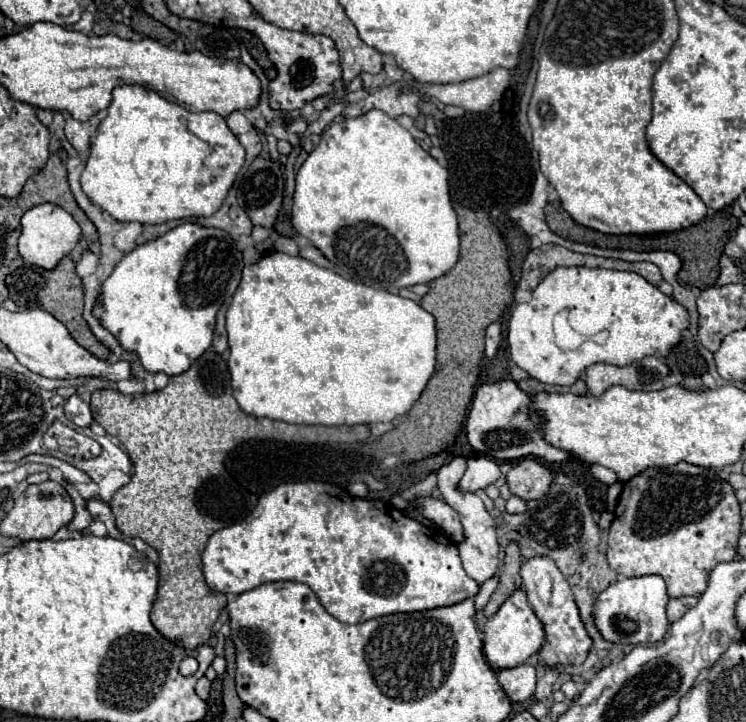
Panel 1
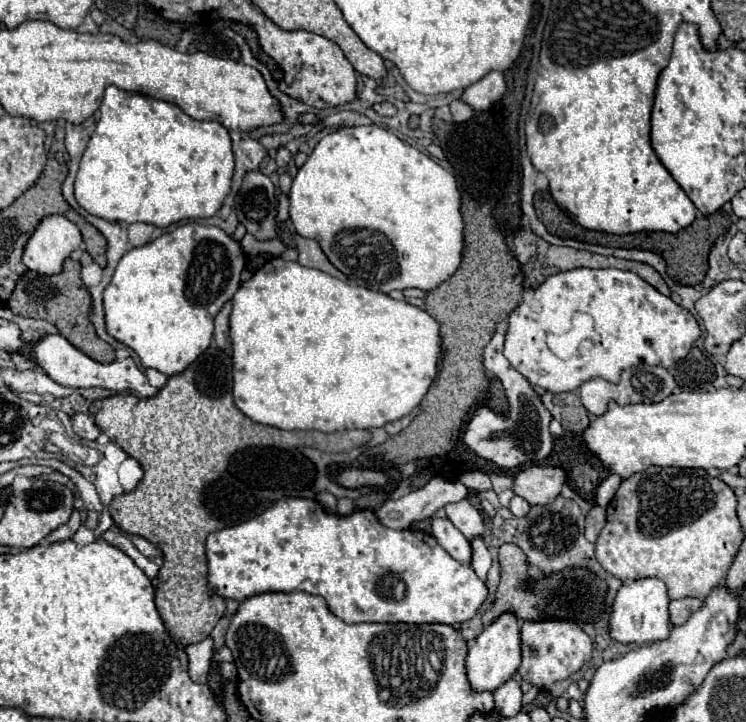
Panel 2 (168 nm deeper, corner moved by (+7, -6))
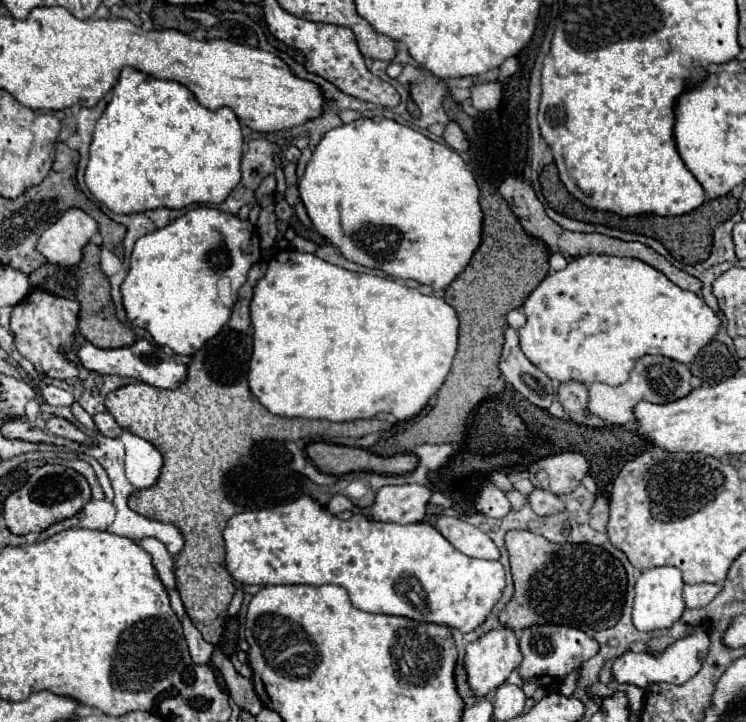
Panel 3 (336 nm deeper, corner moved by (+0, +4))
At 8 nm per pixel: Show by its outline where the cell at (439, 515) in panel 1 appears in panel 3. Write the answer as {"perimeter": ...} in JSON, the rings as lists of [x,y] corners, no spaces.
{"perimeter":[[[441,517],[435,527],[461,553],[479,559],[499,559],[499,549],[495,543],[477,527],[457,517]]]}

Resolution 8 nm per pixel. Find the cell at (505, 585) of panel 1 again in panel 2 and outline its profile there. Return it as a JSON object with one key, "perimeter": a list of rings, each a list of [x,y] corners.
{"perimeter":[[[506,543],[500,547],[500,567],[502,567],[502,577],[500,585],[496,589],[496,601],[492,607],[482,615],[482,623],[490,625],[498,615],[512,611],[520,619],[568,619],[584,625],[586,621],[596,621],[602,615],[604,609],[604,595],[606,595],[606,583],[592,575],[590,571],[584,569],[572,569],[572,571],[560,571],[560,575],[550,575],[548,579],[538,579],[534,583],[534,591],[530,593],[524,587],[524,579],[528,577],[526,569],[526,559],[520,547],[514,543]]]}

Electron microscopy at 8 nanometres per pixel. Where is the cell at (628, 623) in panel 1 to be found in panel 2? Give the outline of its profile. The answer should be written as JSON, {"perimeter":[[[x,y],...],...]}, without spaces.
{"perimeter":[[[636,579],[626,581],[612,603],[612,613],[608,621],[608,635],[614,641],[620,643],[654,643],[660,639],[666,639],[670,635],[670,623],[668,623],[668,595],[666,585],[660,579]]]}

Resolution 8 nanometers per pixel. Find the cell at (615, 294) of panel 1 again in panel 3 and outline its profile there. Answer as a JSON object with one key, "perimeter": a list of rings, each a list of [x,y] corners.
{"perimeter":[[[585,255],[585,257],[577,257],[575,261],[571,261],[565,269],[561,271],[553,271],[551,275],[547,275],[539,287],[527,297],[525,305],[523,305],[523,313],[527,317],[525,327],[519,329],[519,339],[521,339],[521,349],[527,355],[527,359],[539,367],[545,375],[549,375],[551,379],[557,379],[561,383],[565,381],[579,381],[579,383],[607,383],[607,385],[621,385],[627,381],[635,361],[643,355],[663,355],[669,357],[673,361],[679,363],[691,363],[695,359],[695,355],[709,343],[715,339],[717,331],[721,329],[721,319],[717,317],[717,313],[695,293],[685,291],[681,287],[677,287],[673,281],[669,281],[661,271],[657,271],[655,267],[639,261],[639,259],[623,259],[623,257],[607,257],[607,255]]]}

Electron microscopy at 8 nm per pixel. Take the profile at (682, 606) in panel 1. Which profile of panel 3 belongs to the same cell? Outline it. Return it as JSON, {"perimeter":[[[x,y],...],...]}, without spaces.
{"perimeter":[[[697,583],[697,585],[685,585],[683,597],[689,609],[695,607],[705,607],[709,605],[715,595],[721,591],[721,585],[711,585],[711,583]]]}

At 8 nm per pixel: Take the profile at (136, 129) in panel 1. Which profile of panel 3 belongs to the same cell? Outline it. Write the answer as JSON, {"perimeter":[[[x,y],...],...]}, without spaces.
{"perimeter":[[[125,67],[113,89],[113,97],[95,125],[91,159],[85,169],[85,183],[91,195],[113,213],[143,213],[169,207],[183,209],[193,203],[223,203],[241,181],[243,133],[237,115],[229,107],[211,111],[177,81],[155,79],[133,67]]]}

